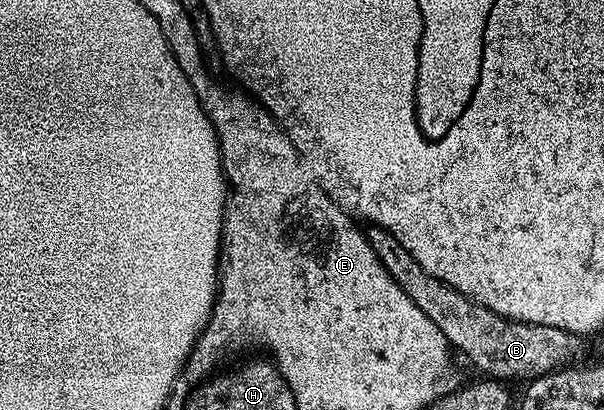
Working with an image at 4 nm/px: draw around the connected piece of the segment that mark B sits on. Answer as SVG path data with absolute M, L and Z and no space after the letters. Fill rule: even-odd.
M370 226L365 229L366 240L372 246L377 256L395 272L398 280L406 283L407 290L412 290L412 295L420 298L423 306L428 306L431 314L436 314L444 327L450 331L452 338L456 338L463 346L468 346L471 354L476 354L476 359L489 368L494 368L499 378L506 376L526 376L525 378L537 378L553 371L570 352L571 333L553 328L552 326L540 326L529 324L523 320L508 320L505 316L496 314L483 304L470 300L463 292L448 286L440 278L434 278L396 242L396 238L386 228Z

